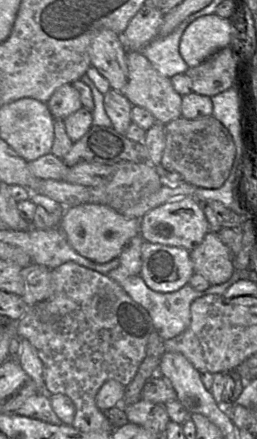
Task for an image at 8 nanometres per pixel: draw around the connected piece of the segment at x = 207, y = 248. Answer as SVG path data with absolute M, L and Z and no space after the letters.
M208 232L190 256L194 272L203 275L211 285L227 282L234 273L231 250L218 233Z

